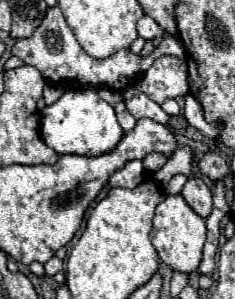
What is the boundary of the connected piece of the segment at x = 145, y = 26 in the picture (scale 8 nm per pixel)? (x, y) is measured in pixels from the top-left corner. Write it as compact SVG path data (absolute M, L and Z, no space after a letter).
M142 16L138 20L138 34L144 38L144 40L154 40L154 38L162 38L164 30L150 18L150 16Z

